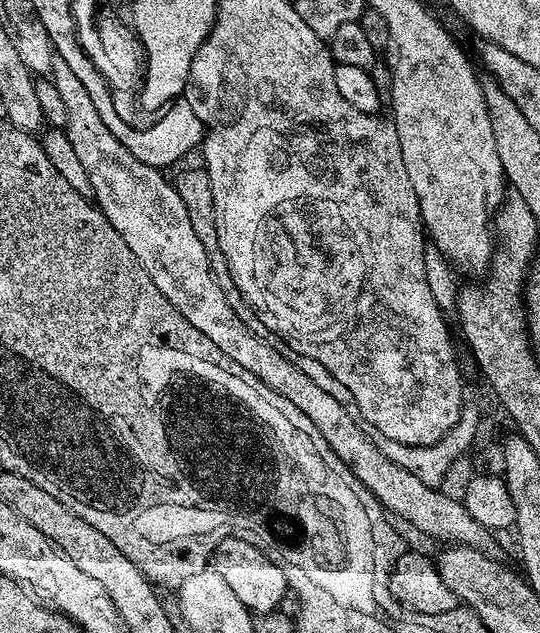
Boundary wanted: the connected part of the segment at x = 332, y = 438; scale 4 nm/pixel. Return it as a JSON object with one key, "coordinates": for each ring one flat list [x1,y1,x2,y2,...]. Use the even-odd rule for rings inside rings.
{"coordinates":[[56,59,51,68,50,78,65,107,69,110,69,119,65,130,74,153,81,159,81,164,93,183,95,192,94,204,98,205,104,215,113,223,113,227,125,239,129,251,137,255,141,267,153,279,153,283,169,303,173,303,176,311,183,316,206,341,211,341,233,363,237,363,246,373,255,376,255,380,267,386,272,394,279,393,297,411,309,415,313,427,321,431,325,443,357,475,357,479,366,489,383,504,388,514,408,521,419,533,432,537,435,541,447,541,448,546,464,545,474,549,491,551,495,545,492,530,486,529,463,506,458,496,450,497,442,488,426,486,417,479,412,471,399,467,384,454,374,442,374,436,360,422,345,411,325,387,317,387,301,367,289,363,285,355,281,355,278,347,265,343,245,323,241,323,236,306,229,303,219,280,215,278,213,267,209,263,209,255,205,251,205,243,197,239,197,231,193,231,193,223,189,223,189,211,185,211,185,203,181,203,181,195,170,180,162,176,160,170,149,163,141,163,137,155,133,155,105,127,105,119,97,111,93,99,89,99,89,91,77,79,76,73,69,68,69,63]]}

